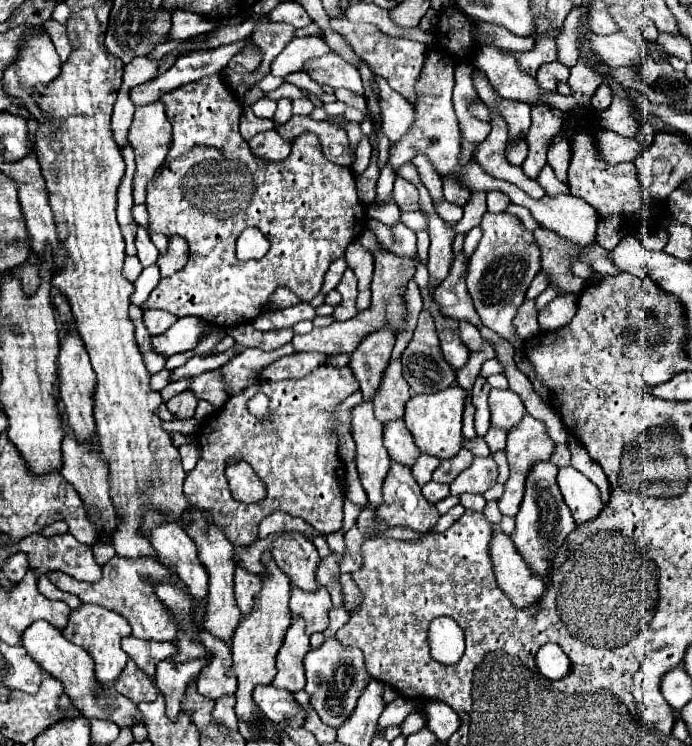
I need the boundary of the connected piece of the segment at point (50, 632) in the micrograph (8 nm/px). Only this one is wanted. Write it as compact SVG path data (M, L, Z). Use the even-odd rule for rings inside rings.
M37 620L33 622L23 638L21 644L25 646L25 650L29 652L31 658L35 658L39 664L43 664L43 668L57 680L63 682L65 686L65 694L71 698L73 706L81 712L81 716L93 720L93 718L101 718L101 720L109 720L113 724L117 724L119 728L127 726L133 728L135 724L143 722L143 714L139 712L137 704L129 698L125 698L123 694L119 694L117 690L107 690L103 688L97 678L95 678L95 668L93 668L93 660L89 656L89 652L85 652L81 646L65 640L65 636L61 634L61 630L53 628L49 622Z

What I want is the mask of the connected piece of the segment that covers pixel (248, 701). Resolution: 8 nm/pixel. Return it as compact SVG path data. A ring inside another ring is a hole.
M265 556L265 564L267 564L267 572L269 576L263 576L263 588L255 600L255 610L245 616L239 624L239 628L235 630L233 636L233 644L231 644L231 652L233 652L233 666L231 666L231 674L237 678L239 686L235 692L237 704L235 704L235 714L237 718L241 718L247 724L255 724L257 716L261 716L257 704L253 702L253 688L255 686L267 686L273 682L275 678L275 656L283 644L285 632L291 624L291 612L289 612L289 578L273 564L273 560L269 560L269 556Z

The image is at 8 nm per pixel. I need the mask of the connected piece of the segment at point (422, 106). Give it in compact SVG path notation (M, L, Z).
M431 48L427 52L423 70L421 70L415 86L414 124L408 134L391 146L389 162L391 162L393 168L399 168L401 164L413 160L419 153L425 154L441 174L449 174L451 168L457 168L461 134L459 134L453 104L451 104L453 84L455 84L455 78L453 78L451 58L445 56L445 52L439 52L439 50Z

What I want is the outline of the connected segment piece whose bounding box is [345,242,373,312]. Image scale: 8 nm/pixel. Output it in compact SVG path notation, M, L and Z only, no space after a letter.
M353 242L345 252L345 260L347 260L349 268L353 268L357 280L359 280L357 308L361 312L371 304L371 288L369 286L371 286L371 278L373 278L373 256L359 242Z

